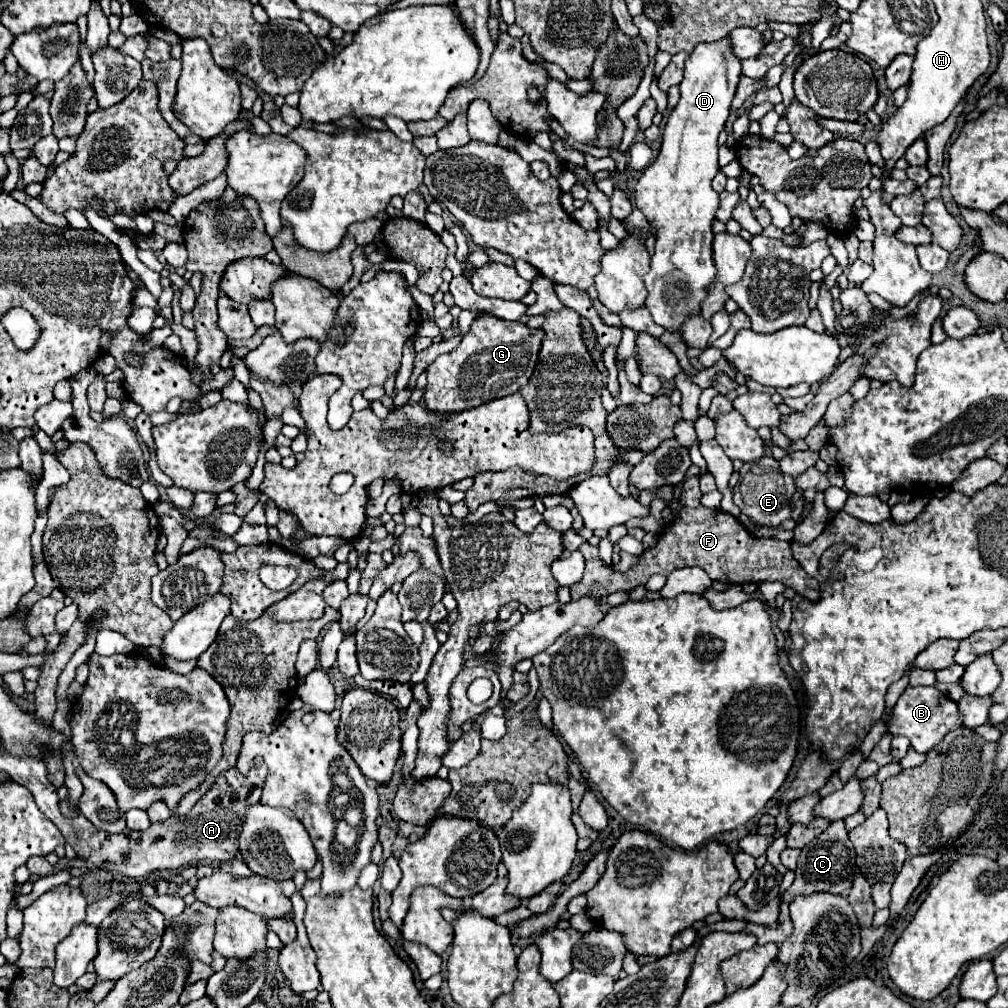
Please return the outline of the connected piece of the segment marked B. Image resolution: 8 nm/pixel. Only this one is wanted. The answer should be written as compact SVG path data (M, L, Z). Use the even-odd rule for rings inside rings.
M907 687L899 701L893 707L893 719L889 725L889 731L893 735L903 735L911 741L911 747L919 753L931 751L949 731L955 731L961 727L963 715L959 711L959 705L949 699L945 693L937 691L935 687Z

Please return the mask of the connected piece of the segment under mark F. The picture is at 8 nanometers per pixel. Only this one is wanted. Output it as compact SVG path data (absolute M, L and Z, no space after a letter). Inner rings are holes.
M691 477L683 485L681 503L683 509L679 515L665 527L663 535L659 537L659 547L653 547L641 555L641 563L631 567L629 571L621 573L615 571L613 565L605 565L599 557L597 547L583 543L579 551L583 553L587 565L585 575L579 583L571 585L571 599L579 599L585 595L607 597L613 591L631 591L637 585L645 585L653 573L669 575L673 569L681 567L701 567L713 581L723 581L727 585L743 585L743 583L757 583L757 581L781 581L787 587L795 589L799 595L817 601L819 599L819 581L801 569L801 565L791 555L791 543L781 539L757 539L753 537L737 517L731 513L723 513L717 509L707 509L701 505L699 495L699 477Z

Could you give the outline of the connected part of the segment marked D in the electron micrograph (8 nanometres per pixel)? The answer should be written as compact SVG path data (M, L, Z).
M725 37L695 47L685 61L685 77L679 85L681 99L663 129L659 155L635 185L635 207L657 231L651 269L643 277L649 291L645 307L651 311L653 321L669 333L681 331L691 315L701 313L709 285L715 283L713 221L719 195L713 191L711 181L719 169L717 137L725 129L739 75L741 61L733 57Z

